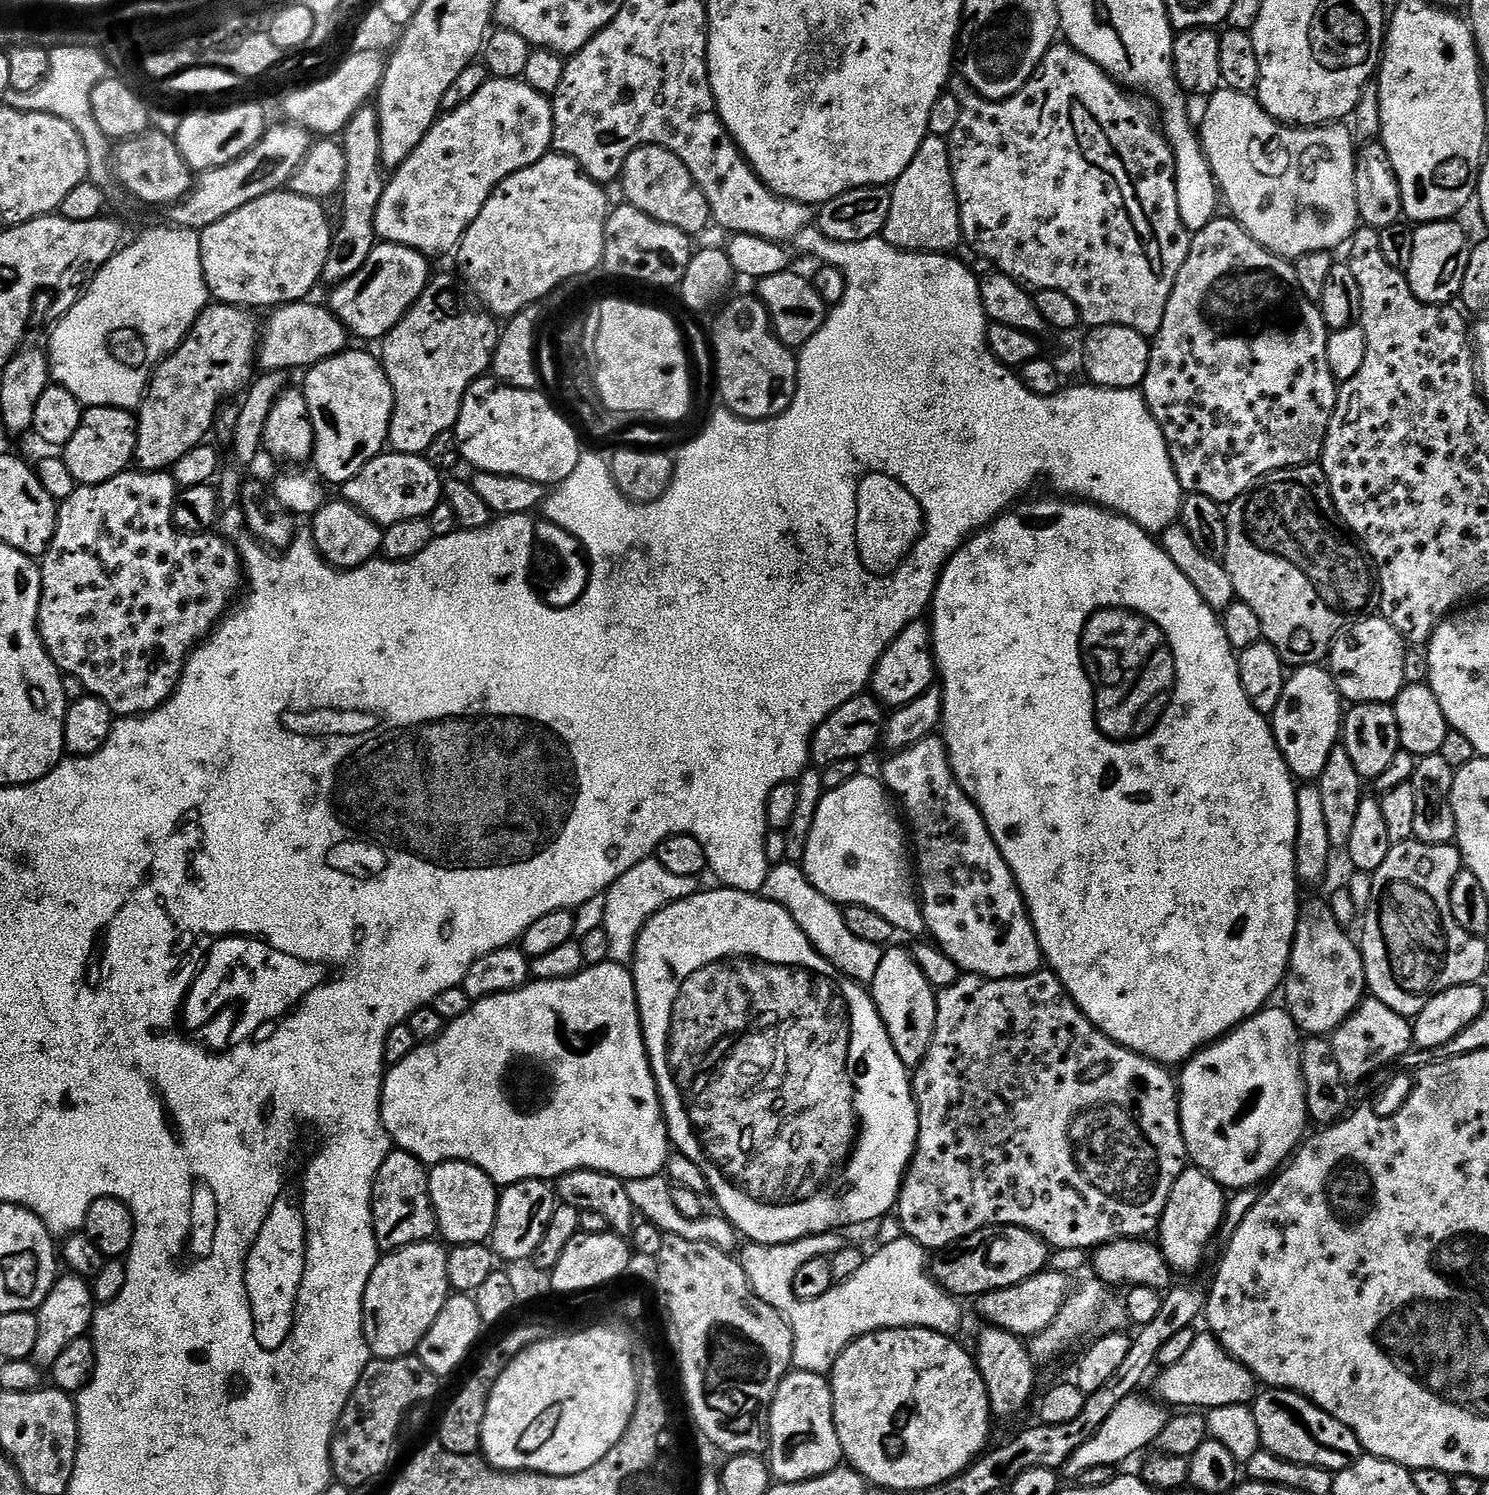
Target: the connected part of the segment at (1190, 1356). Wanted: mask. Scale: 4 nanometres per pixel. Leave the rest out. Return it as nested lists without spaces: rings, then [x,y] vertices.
[[[1197,1334],[1194,1342],[1190,1342],[1190,1350],[1186,1350],[1186,1355],[1159,1374],[1161,1376],[1156,1380],[1155,1395],[1165,1405],[1177,1404],[1176,1408],[1180,1410],[1211,1410],[1239,1404],[1251,1405],[1258,1395],[1256,1375],[1242,1362],[1234,1359],[1211,1334]]]

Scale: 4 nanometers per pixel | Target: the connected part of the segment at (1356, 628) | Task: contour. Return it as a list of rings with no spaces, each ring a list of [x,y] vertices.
[[[1379,614],[1372,615],[1357,620],[1348,631],[1340,633],[1332,643],[1330,653],[1332,681],[1336,684],[1337,692],[1349,705],[1392,704],[1406,683],[1406,677],[1404,677],[1404,667],[1408,664],[1408,652],[1404,649],[1406,641],[1390,621]]]

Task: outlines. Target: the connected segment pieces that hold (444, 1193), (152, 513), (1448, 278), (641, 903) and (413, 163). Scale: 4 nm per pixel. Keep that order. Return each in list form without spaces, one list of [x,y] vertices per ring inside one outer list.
[[[447,1160],[429,1171],[428,1189],[436,1211],[439,1235],[444,1235],[443,1239],[449,1245],[483,1244],[491,1237],[496,1221],[498,1185],[482,1169],[461,1160]]]
[[[129,470],[101,484],[79,485],[74,490],[74,494],[70,494],[70,498],[66,498],[59,505],[56,513],[56,533],[40,564],[42,602],[36,627],[40,629],[44,649],[50,654],[50,658],[61,673],[74,674],[74,678],[82,682],[85,693],[97,696],[99,700],[106,702],[106,706],[110,706],[112,715],[116,718],[145,716],[146,713],[153,712],[155,708],[162,706],[172,697],[172,691],[176,689],[184,674],[184,663],[187,662],[188,655],[224,619],[230,608],[228,603],[232,599],[235,601],[241,595],[239,592],[242,592],[242,585],[246,580],[240,554],[233,541],[231,544],[230,541],[216,536],[217,534],[207,536],[194,532],[181,532],[177,528],[176,523],[172,521],[177,491],[176,479],[168,470],[158,472]]]
[[[1439,220],[1433,224],[1421,224],[1414,231],[1414,255],[1407,270],[1410,290],[1424,304],[1451,305],[1462,290],[1462,278],[1466,278],[1466,266],[1470,262],[1473,245],[1460,222]]]
[[[655,858],[638,862],[638,866],[630,866],[630,870],[626,870],[622,878],[615,880],[602,896],[602,901],[604,900],[602,926],[606,930],[606,938],[610,938],[609,961],[614,964],[631,965],[636,954],[636,943],[646,922],[650,922],[650,918],[658,914],[658,910],[701,891],[700,883],[695,876],[673,874]]]
[[[489,78],[486,86],[482,86],[470,102],[458,106],[453,112],[444,112],[422,138],[417,149],[391,173],[376,211],[377,237],[383,243],[401,244],[429,258],[444,256],[448,251],[449,255],[459,245],[474,218],[478,218],[482,206],[486,206],[492,189],[497,188],[507,176],[526,170],[526,166],[534,166],[534,162],[549,155],[553,130],[554,118],[549,97],[533,90],[523,79]]]

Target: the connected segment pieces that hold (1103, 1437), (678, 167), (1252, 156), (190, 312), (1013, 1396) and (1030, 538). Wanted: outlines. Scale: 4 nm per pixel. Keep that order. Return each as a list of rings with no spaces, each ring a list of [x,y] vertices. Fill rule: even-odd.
[[[1133,1394],[1122,1398],[1121,1404],[1112,1411],[1110,1418],[1106,1418],[1106,1422],[1098,1426],[1094,1438],[1090,1438],[1090,1442],[1085,1442],[1083,1446],[1078,1446],[1078,1450],[1074,1450],[1074,1454],[1062,1469],[1065,1477],[1066,1475],[1083,1477],[1086,1470],[1094,1470],[1098,1466],[1116,1468],[1127,1456],[1136,1456],[1143,1448],[1153,1447],[1155,1440],[1162,1434],[1163,1428],[1170,1419],[1170,1412],[1163,1403],[1155,1399],[1147,1400],[1140,1395]]]
[[[645,144],[634,150],[630,158],[626,158],[622,179],[628,203],[642,210],[642,214],[650,214],[650,218],[666,222],[666,226],[678,226],[678,230],[693,238],[710,227],[712,211],[706,194],[696,184],[687,166],[670,149]]]
[[[1221,87],[1219,92],[1207,97],[1208,109],[1204,112],[1204,125],[1201,123],[1198,128],[1200,142],[1204,146],[1204,153],[1212,167],[1212,173],[1216,179],[1216,187],[1220,189],[1223,203],[1228,204],[1231,219],[1242,225],[1246,234],[1254,238],[1268,252],[1275,256],[1282,256],[1289,262],[1294,262],[1302,254],[1314,254],[1315,252],[1332,252],[1336,248],[1343,249],[1361,227],[1362,221],[1358,214],[1358,198],[1354,198],[1354,166],[1356,165],[1357,145],[1353,141],[1353,129],[1343,123],[1326,124],[1315,128],[1301,128],[1299,126],[1285,126],[1268,115],[1266,109],[1260,105],[1255,95],[1247,92],[1231,92],[1229,88]]]
[[[163,227],[148,228],[132,245],[121,247],[89,279],[76,299],[76,305],[55,321],[56,329],[46,343],[48,371],[51,379],[70,390],[81,405],[139,409],[152,373],[159,368],[161,360],[182,343],[210,303],[206,278],[202,274],[200,232],[190,228]]]
[[[985,1327],[974,1347],[974,1359],[980,1369],[993,1417],[1016,1416],[1037,1395],[1036,1368],[1029,1345],[1021,1337],[1002,1328]]]
[[[1052,498],[1056,500],[1032,500],[1020,502],[1003,516],[992,521],[986,528],[981,528],[971,540],[964,544],[948,559],[948,565],[940,572],[940,580],[932,595],[930,605],[930,627],[932,630],[932,650],[938,669],[938,684],[944,693],[942,709],[942,739],[948,751],[948,761],[956,781],[969,798],[976,801],[994,842],[1000,847],[1000,853],[1014,874],[1020,893],[1024,895],[1024,905],[1028,907],[1028,916],[1036,931],[1040,943],[1040,954],[1043,963],[1062,982],[1062,986],[1070,994],[1073,1002],[1080,1007],[1080,1012],[1102,1034],[1106,1034],[1114,1042],[1132,1052],[1142,1054],[1146,1058],[1165,1066],[1183,1065],[1192,1059],[1202,1048],[1216,1043],[1222,1036],[1228,1035],[1244,1020],[1255,1016],[1269,1003],[1272,995],[1277,995],[1283,985],[1284,975],[1288,973],[1288,963],[1292,953],[1292,943],[1296,933],[1296,923],[1302,903],[1302,895],[1298,889],[1295,870],[1295,838],[1298,834],[1298,802],[1296,793],[1297,781],[1280,753],[1280,747],[1272,733],[1269,717],[1263,716],[1246,698],[1246,690],[1242,690],[1240,677],[1240,661],[1237,653],[1226,638],[1226,630],[1221,617],[1209,604],[1190,586],[1190,578],[1170,562],[1163,547],[1156,544],[1151,535],[1135,524],[1128,516],[1120,516],[1109,512],[1107,508],[1091,502],[1075,498]]]

